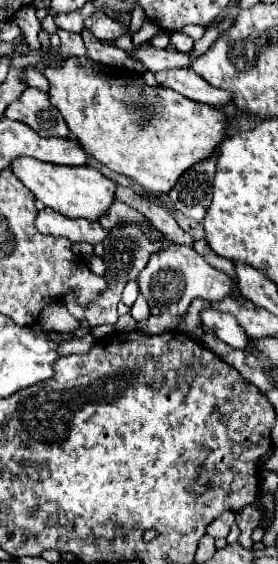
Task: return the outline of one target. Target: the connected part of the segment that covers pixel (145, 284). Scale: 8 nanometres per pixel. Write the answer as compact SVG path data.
M171 244L161 252L153 254L149 264L139 272L137 284L139 284L139 292L147 298L151 306L151 316L137 324L137 330L147 334L163 334L163 332L177 330L193 298L219 302L233 290L233 282L227 274L209 266L203 260L203 256L199 256L193 248L177 246L177 244Z

